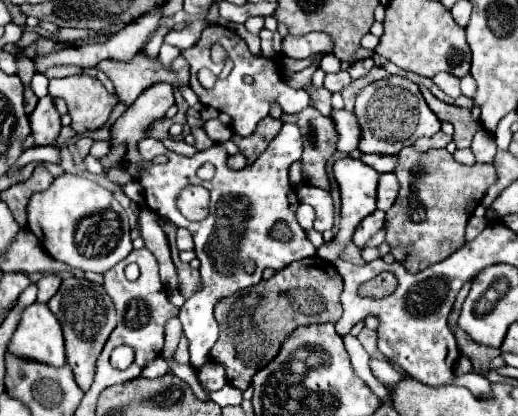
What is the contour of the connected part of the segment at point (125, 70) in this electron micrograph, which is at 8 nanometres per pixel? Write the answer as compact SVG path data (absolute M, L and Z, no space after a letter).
M142 54L134 56L130 62L116 62L116 60L104 60L96 66L96 70L102 70L114 84L116 96L120 104L130 106L146 88L166 82L166 84L188 84L188 62L180 54L174 64L176 70L168 72L160 66L156 58L144 58Z

